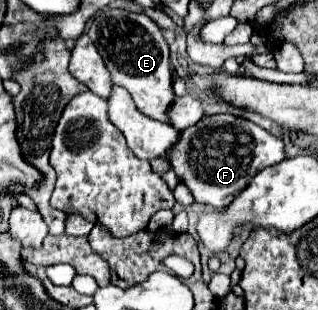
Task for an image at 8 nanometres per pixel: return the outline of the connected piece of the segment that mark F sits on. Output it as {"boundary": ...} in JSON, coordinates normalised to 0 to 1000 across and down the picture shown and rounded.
{"boundary":[[[682,368],[645,374],[626,387],[626,400],[582,413],[563,465],[550,465],[550,490],[525,503],[525,523],[557,574],[601,613],[613,652],[695,677],[726,658],[726,645],[827,535],[858,535],[890,510],[890,458],[871,439],[814,413],[777,381],[739,368]]]}

